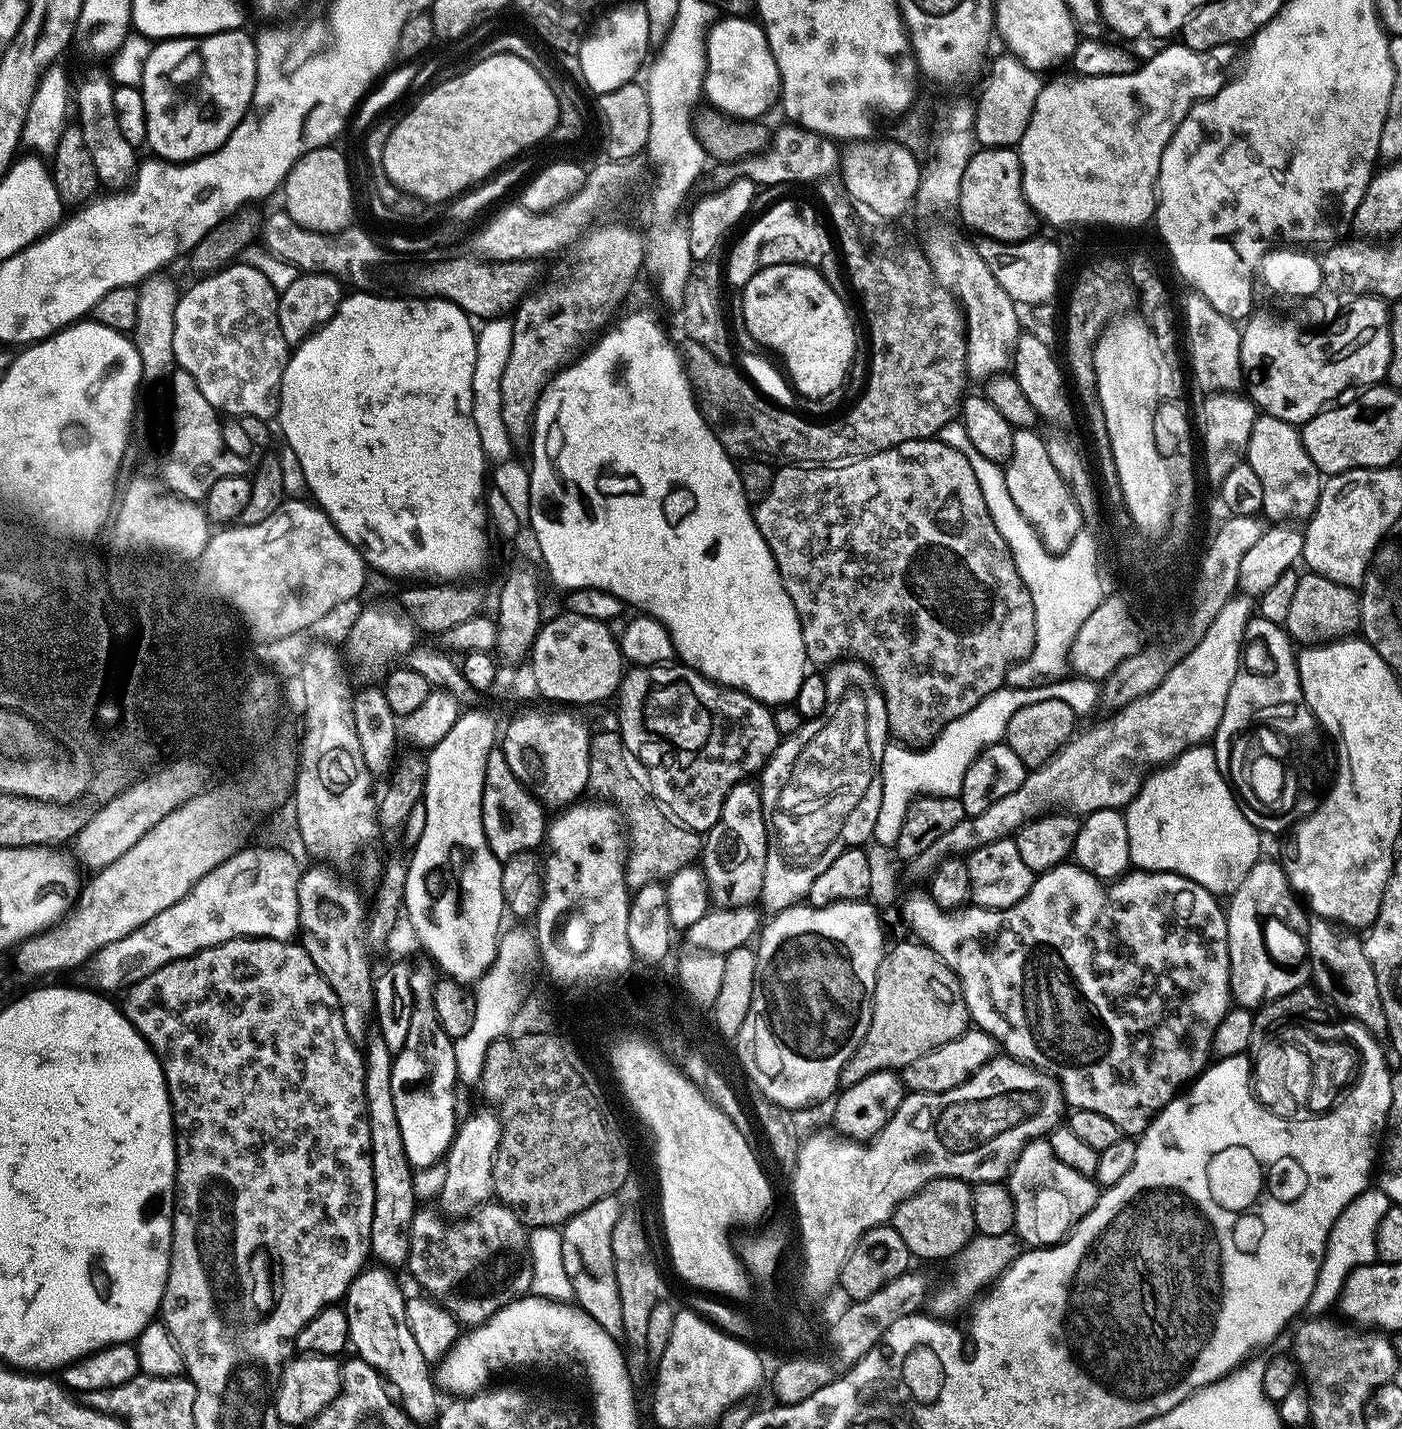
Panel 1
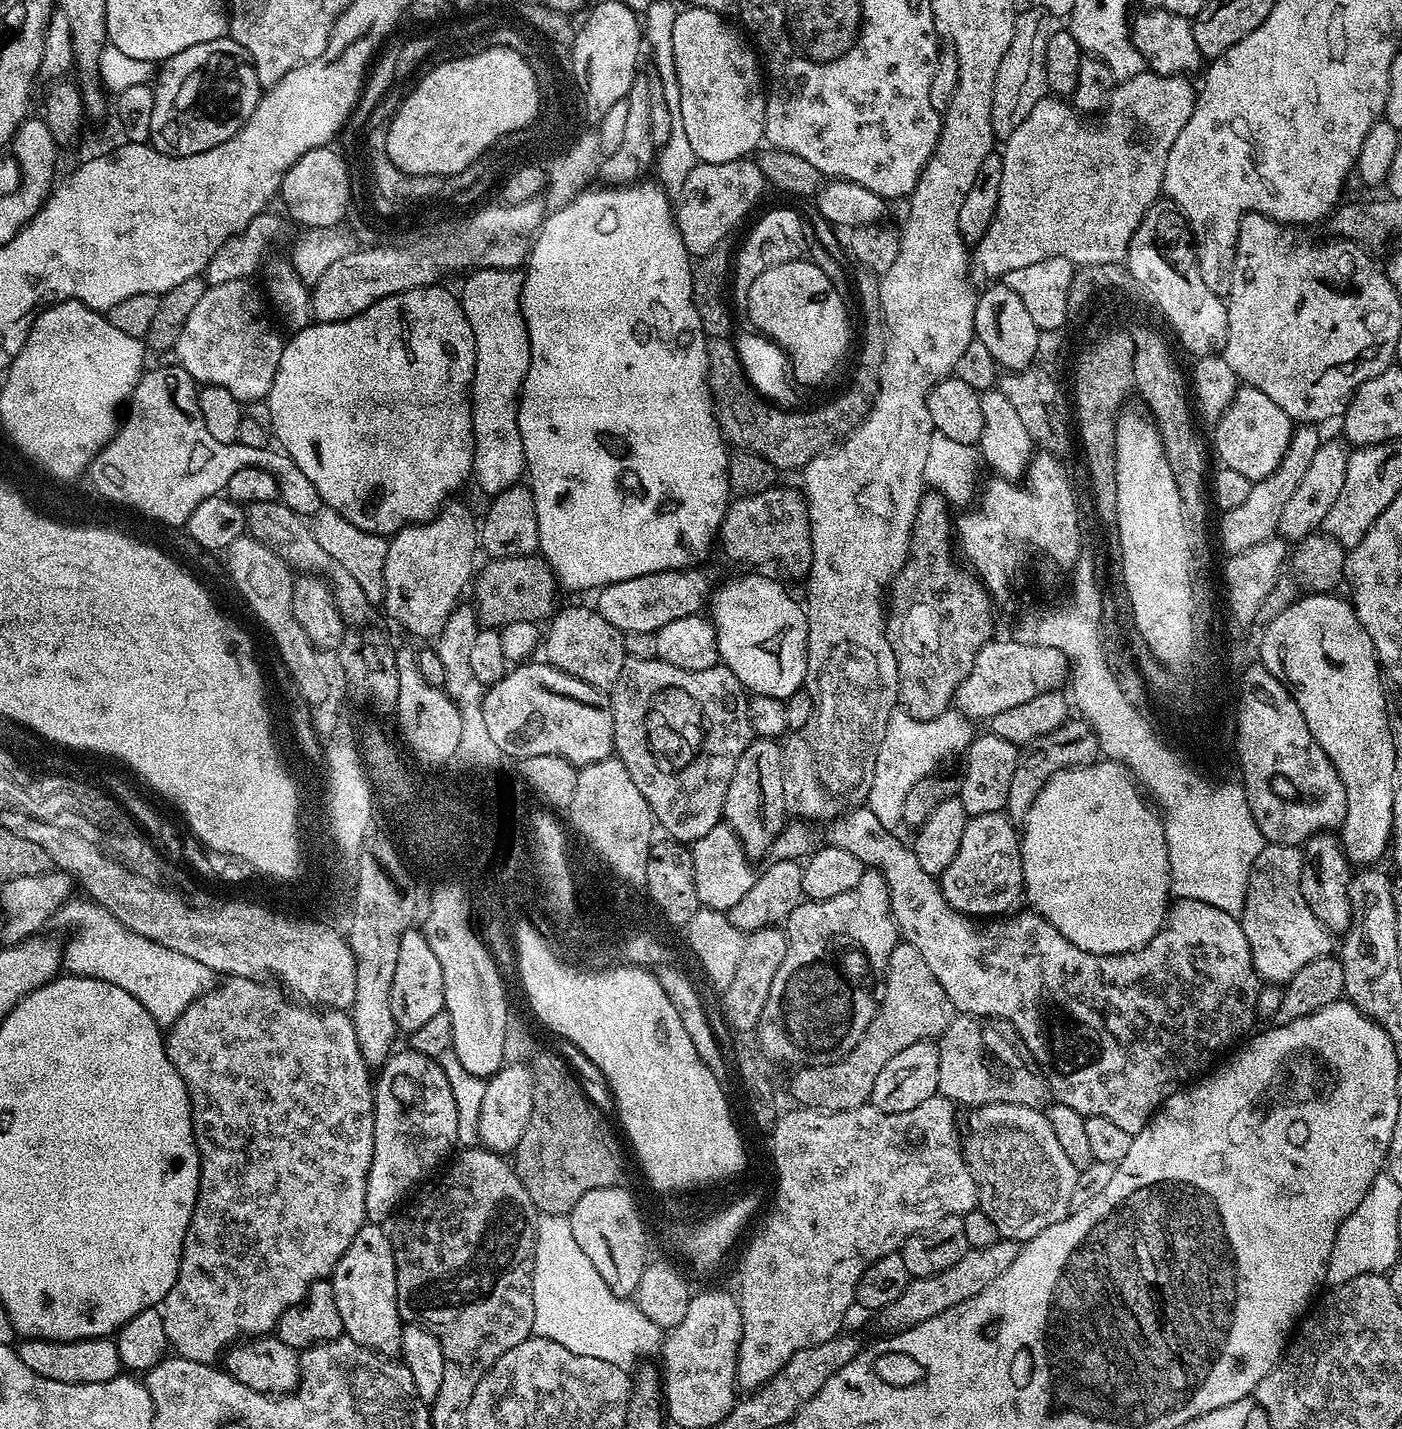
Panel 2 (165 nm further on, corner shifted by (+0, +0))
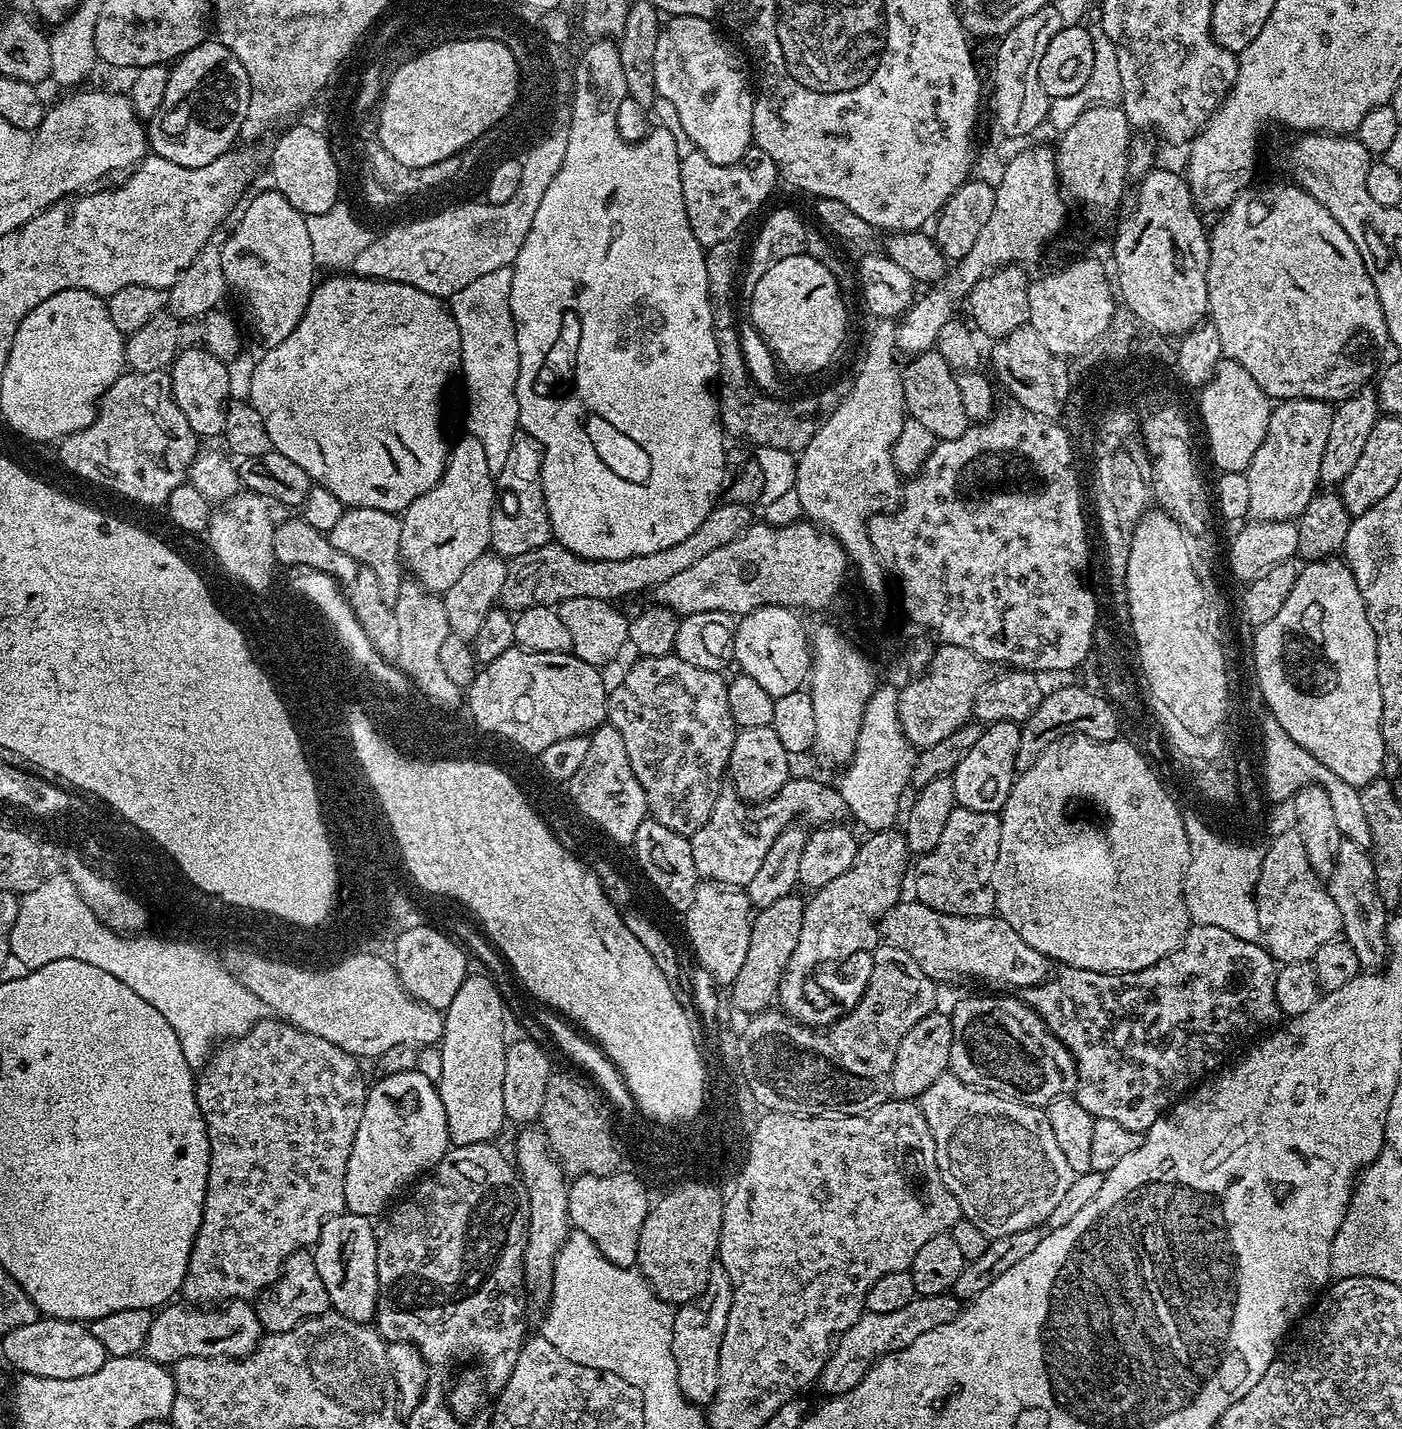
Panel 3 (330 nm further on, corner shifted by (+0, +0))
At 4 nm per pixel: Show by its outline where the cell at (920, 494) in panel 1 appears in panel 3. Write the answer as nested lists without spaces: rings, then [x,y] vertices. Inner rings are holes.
[[[717,503],[690,538],[682,538],[682,542],[666,546],[666,550],[654,550],[654,554],[638,554],[621,560],[587,560],[566,550],[561,544],[549,542],[538,550],[530,550],[530,554],[518,554],[507,561],[506,582],[502,582],[499,607],[519,614],[534,606],[556,608],[570,598],[621,602],[639,592],[651,593],[662,586],[662,582],[670,582],[670,578],[680,571],[706,558],[706,554],[734,542],[734,538],[742,535],[753,523],[754,517],[748,512],[751,511],[742,504]]]

